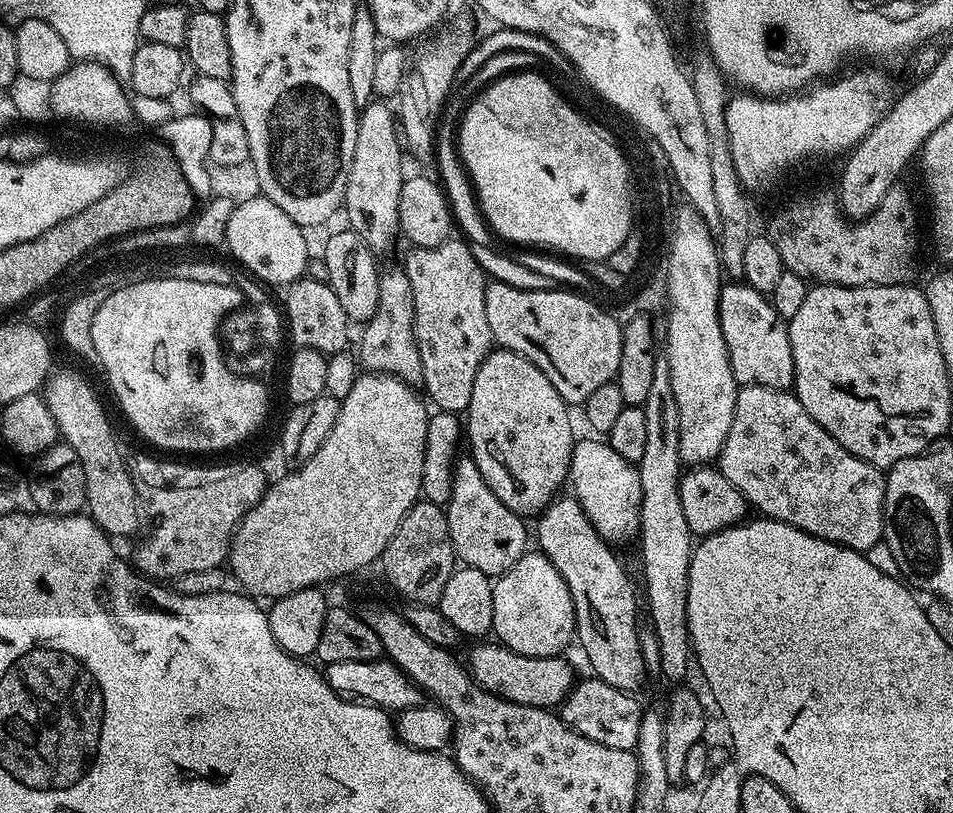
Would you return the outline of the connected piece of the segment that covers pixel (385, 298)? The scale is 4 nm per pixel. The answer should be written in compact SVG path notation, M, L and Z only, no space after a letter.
M385 267L380 274L378 310L374 318L363 325L360 336L358 360L369 373L397 376L408 384L416 386L424 379L422 354L416 341L416 319L414 318L414 294L410 290L410 278L403 267Z

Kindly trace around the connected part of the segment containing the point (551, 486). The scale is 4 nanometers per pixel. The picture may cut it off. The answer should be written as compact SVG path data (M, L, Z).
M497 347L488 353L482 366L478 366L466 413L466 444L472 447L470 459L478 466L478 474L486 478L486 486L494 490L498 502L522 518L539 517L557 499L559 488L565 487L569 479L574 435L568 412L569 405L564 403L558 390L554 390L554 382L522 354Z

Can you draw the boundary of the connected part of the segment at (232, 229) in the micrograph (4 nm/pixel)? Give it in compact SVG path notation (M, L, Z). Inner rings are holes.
M262 194L237 203L234 214L230 214L224 238L233 258L241 260L258 279L268 284L291 286L306 273L309 257L304 229Z

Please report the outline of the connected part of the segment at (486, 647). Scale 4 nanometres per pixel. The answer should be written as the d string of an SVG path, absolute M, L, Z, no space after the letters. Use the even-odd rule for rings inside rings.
M488 642L477 643L480 645L469 654L466 667L471 672L473 680L487 692L513 700L522 706L556 710L572 691L572 668L564 661L563 655L534 658L518 654L496 642L484 643Z

